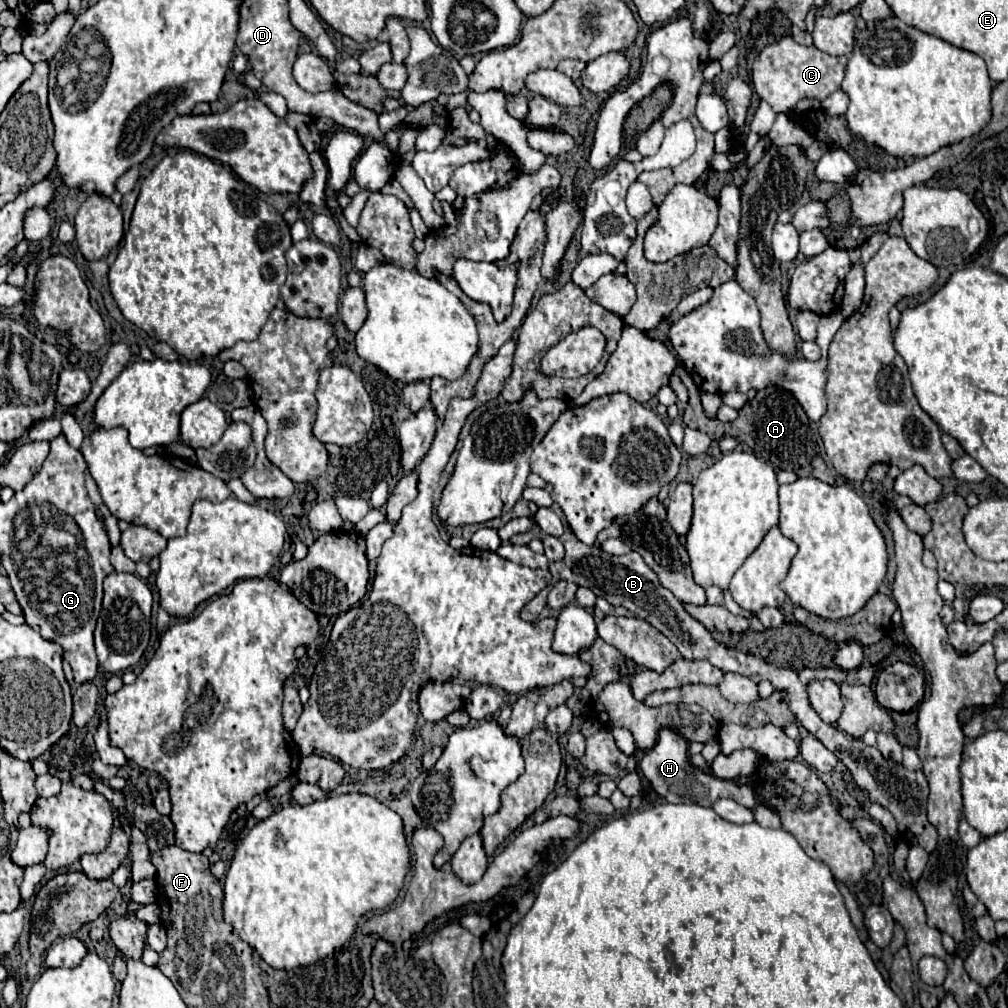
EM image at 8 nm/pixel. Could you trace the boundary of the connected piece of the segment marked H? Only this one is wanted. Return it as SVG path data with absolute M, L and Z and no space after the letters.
M662 728L658 734L658 742L652 750L648 750L644 754L644 758L640 760L640 770L642 774L648 778L648 782L652 784L654 792L660 794L662 798L666 798L672 804L700 804L700 806L712 806L718 798L730 798L736 800L738 804L746 806L746 808L756 808L756 800L754 800L754 792L750 786L740 786L732 780L722 780L716 778L710 772L704 772L700 768L696 768L690 762L690 754L688 754L688 742L682 734L670 730L670 728Z

